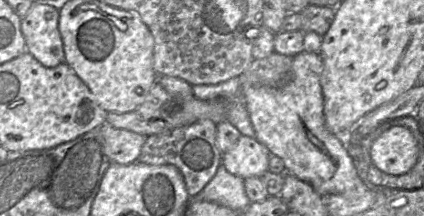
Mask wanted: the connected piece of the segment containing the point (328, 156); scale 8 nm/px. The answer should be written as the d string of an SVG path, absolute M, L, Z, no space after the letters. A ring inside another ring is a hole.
M303 51L300 54L293 57L292 67L291 67L291 80L282 87L268 87L262 86L258 88L250 88L243 95L243 102L249 114L251 124L255 132L255 139L263 144L270 154L281 158L284 162L286 173L292 174L296 178L308 183L316 193L322 197L327 197L329 195L342 194L346 198L359 198L362 196L370 186L367 186L358 176L357 170L353 164L353 161L345 148L344 139L339 138L332 134L325 125L324 118L324 100L321 87L321 74L323 71L323 59L319 51Z

